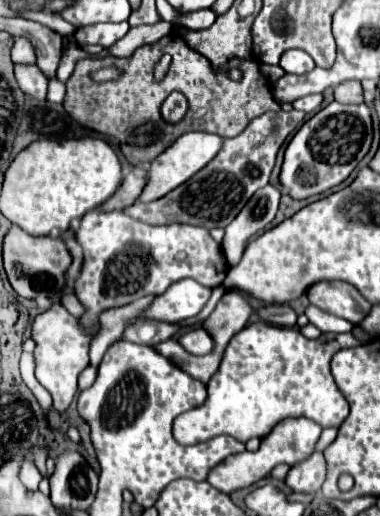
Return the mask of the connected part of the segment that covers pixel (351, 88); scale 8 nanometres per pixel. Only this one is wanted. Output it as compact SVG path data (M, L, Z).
M358 80L340 82L338 86L334 86L334 98L342 104L360 104L360 102L364 102L360 82Z

